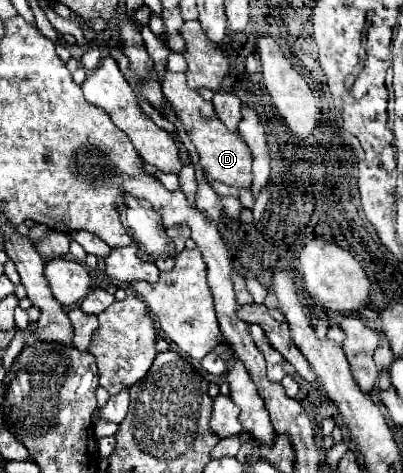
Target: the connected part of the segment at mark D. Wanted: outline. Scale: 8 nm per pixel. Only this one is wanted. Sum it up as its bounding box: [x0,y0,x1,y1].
[160,70,252,186]

